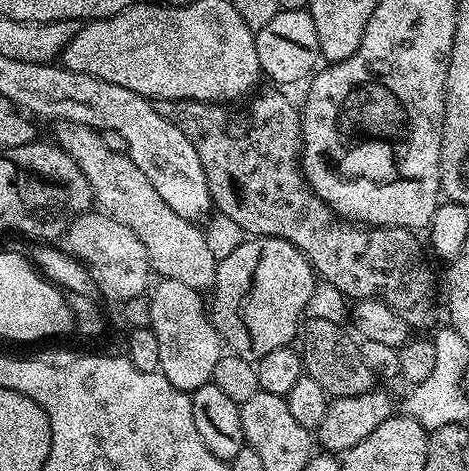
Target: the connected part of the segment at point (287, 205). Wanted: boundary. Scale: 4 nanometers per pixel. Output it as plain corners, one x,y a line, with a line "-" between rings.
270,90
274,91
255,94
237,105
189,101
166,101
161,104
162,114
181,129
200,155
213,206
234,221
247,236
267,235
289,239
305,253
314,266
317,278
332,284
347,300
380,299
396,309
400,317
404,317
407,328
419,327
422,333
437,328
440,323
440,295
438,299
434,292
434,271
414,236
417,234
404,227
359,229
335,215
334,210
319,195
315,195
302,174
302,116
299,108
282,92
285,90

